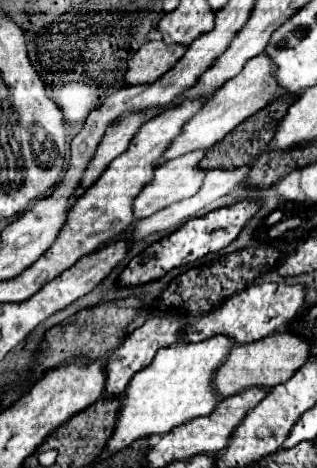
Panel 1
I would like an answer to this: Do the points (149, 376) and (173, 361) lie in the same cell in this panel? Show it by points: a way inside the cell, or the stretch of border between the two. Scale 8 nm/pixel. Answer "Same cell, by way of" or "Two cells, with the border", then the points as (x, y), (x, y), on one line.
Same cell, by way of (163, 375)

